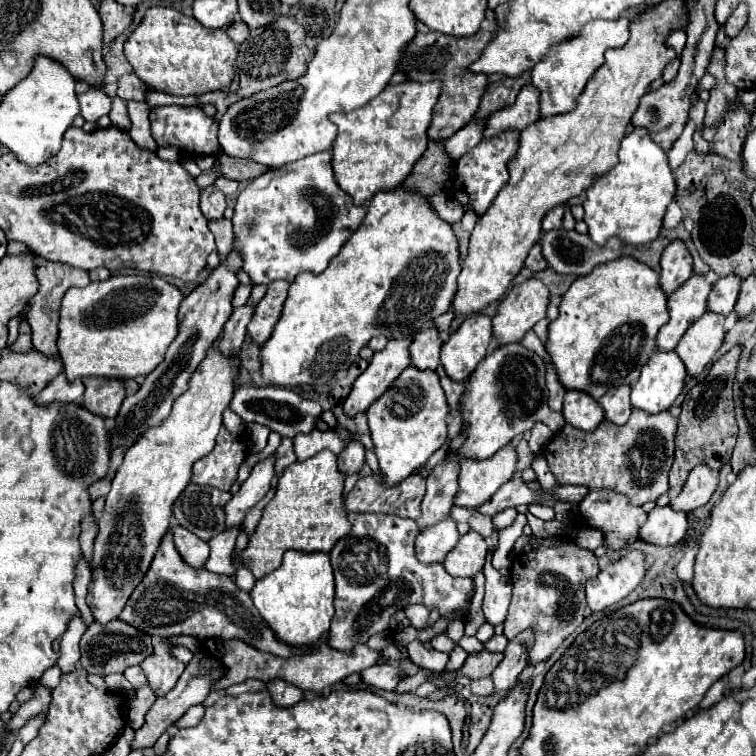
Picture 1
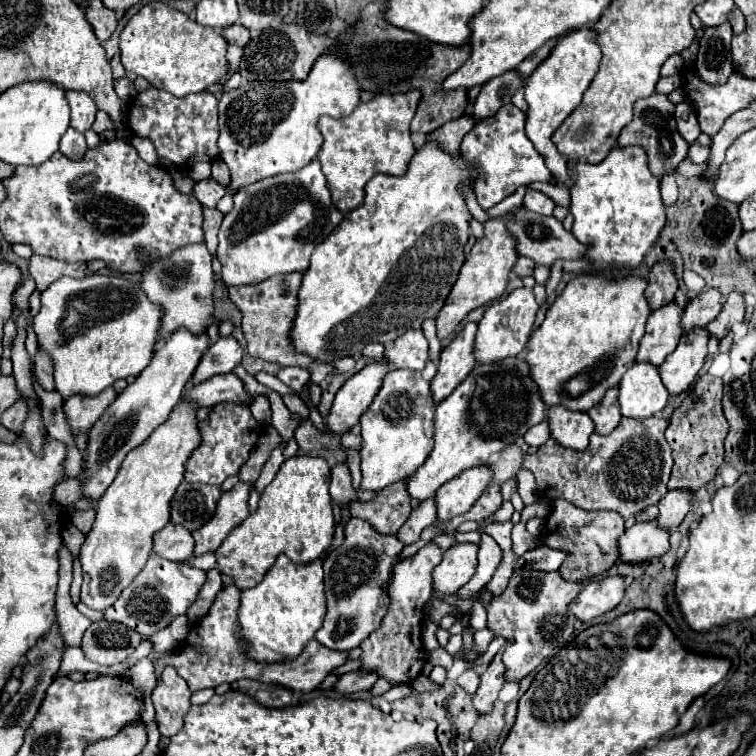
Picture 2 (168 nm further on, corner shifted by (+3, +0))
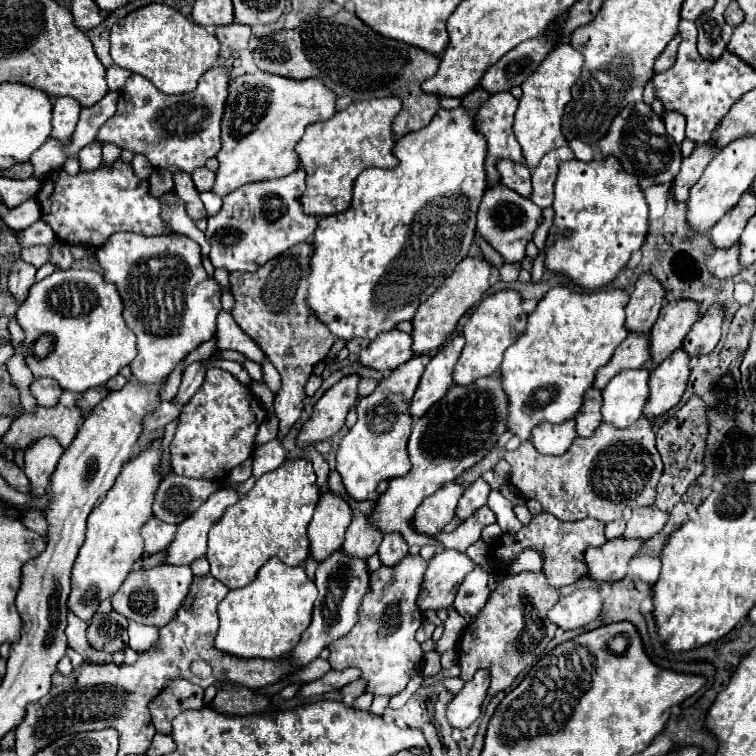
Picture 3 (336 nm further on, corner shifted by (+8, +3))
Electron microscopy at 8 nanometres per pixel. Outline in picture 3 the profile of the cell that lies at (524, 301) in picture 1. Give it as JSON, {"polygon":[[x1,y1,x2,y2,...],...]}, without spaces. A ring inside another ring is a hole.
{"polygon":[[500,291,496,295,486,297,470,315,468,323,464,325,464,349,462,355,454,367,452,379,454,385,472,385,476,379,480,377,488,377,488,375,496,375,502,363,502,355,504,351,522,335,524,327,526,327,526,319,528,315,522,309,522,299,516,291]]}

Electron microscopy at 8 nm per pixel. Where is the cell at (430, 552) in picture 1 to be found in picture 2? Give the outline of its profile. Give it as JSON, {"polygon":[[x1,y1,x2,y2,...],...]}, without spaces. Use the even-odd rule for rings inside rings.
{"polygon":[[429,542,423,548,419,548,417,554,411,558,401,560,393,568,393,578,389,582,389,610,373,634,361,644,361,670,375,670,381,678,387,678,391,684,407,684,413,682,425,664,425,648,421,644,421,626,423,626,423,616,425,616,425,606,431,600,433,594,433,578,431,572,433,568,441,562,443,550,435,544]]}

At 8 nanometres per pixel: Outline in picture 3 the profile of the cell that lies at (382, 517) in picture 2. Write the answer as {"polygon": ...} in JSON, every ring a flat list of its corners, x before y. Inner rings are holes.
{"polygon":[[354,513,352,523,346,531,346,541,342,543,344,555,352,559,368,559,378,551,382,543,382,533,368,523,368,517,362,513]]}

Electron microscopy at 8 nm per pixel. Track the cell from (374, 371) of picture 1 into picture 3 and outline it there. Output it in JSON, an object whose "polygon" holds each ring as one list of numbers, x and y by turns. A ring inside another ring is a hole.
{"polygon":[[348,375,346,379,330,387,314,403,314,411,310,419,304,421,296,437,298,447,308,447,312,443,330,439,334,433,340,431,340,427,346,421,348,409,358,401,358,393,356,393,358,381,360,381,358,375]]}

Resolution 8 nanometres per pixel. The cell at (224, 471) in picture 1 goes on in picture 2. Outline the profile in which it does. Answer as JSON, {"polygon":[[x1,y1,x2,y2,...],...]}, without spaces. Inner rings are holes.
{"polygon":[[225,402,225,404,217,404,207,420,199,422,199,430,201,430,203,442,185,464,185,480,221,486,225,478,237,474,241,464,249,458,251,448,257,444,261,424,251,416,247,406]]}

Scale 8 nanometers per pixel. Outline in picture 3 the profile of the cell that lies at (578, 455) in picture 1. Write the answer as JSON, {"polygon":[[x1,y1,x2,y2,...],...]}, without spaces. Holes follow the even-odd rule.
{"polygon":[[642,417,628,429,616,429,608,423,602,423,590,437,576,437,570,449,560,457,548,457,534,449,530,441,524,441,516,451,506,451,504,459,510,463,510,483,524,499,536,499,544,511,556,515,562,521,580,521,586,517,610,523,622,517,626,507,646,507,656,499,656,485,662,475,662,459,654,445,652,423]]}

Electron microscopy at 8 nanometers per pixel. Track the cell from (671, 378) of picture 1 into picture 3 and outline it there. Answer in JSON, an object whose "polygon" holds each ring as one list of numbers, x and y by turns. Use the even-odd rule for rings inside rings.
{"polygon":[[628,369,612,377,602,389,602,421,616,429,636,423,648,399,648,377,646,369]]}

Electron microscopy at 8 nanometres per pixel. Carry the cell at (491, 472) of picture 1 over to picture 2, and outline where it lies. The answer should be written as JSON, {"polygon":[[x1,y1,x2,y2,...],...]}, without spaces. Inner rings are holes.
{"polygon":[[477,466,473,470,461,472,457,478,453,478,453,482,445,482,445,486,441,486,441,490,435,494,439,522,447,522,453,516,465,514,491,480,493,470,489,466]]}

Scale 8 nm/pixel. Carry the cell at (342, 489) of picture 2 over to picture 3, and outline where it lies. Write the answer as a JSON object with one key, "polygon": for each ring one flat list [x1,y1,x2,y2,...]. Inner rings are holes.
{"polygon":[[324,493,318,501,314,519,308,527,310,559,322,563,324,559,328,559,328,555,338,551,340,543,344,543,344,533,350,521,352,509,348,501,340,495]]}

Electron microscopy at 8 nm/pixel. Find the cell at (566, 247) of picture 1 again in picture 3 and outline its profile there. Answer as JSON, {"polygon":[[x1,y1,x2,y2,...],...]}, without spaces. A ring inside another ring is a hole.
{"polygon":[[502,183,496,187,490,187,484,193,482,207,478,209,478,235,488,241,506,261,520,261,526,255,526,243,532,239,532,231,538,227,538,217,542,215,542,209,536,207,530,199,516,195,516,191,504,187]]}

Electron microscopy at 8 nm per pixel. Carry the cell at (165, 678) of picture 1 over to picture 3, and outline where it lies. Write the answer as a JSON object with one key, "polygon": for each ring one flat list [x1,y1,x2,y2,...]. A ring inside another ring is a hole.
{"polygon":[[176,679,150,703,152,723,158,733,168,735,172,731,172,719,180,711,200,709,200,707,204,707,202,687,196,687,186,679]]}

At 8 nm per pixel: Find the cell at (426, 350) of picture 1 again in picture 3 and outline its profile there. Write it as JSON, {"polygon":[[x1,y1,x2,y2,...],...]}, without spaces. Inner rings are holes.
{"polygon":[[398,329,378,335,358,355,358,363,376,371,394,371,408,359,412,359,412,337]]}

